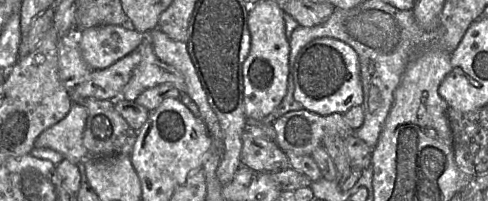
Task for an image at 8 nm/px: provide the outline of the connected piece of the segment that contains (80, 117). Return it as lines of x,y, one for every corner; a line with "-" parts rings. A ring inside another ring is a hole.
73,104
68,114
58,123
43,131
34,142
34,149
48,148
59,152
64,159
78,165
87,157
83,145
83,133
88,110
80,104

